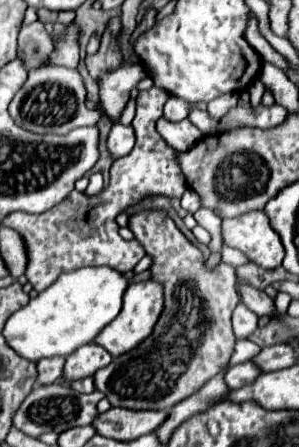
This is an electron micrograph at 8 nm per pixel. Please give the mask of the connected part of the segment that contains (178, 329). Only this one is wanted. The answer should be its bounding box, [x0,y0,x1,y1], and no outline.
[93,210,239,410]

